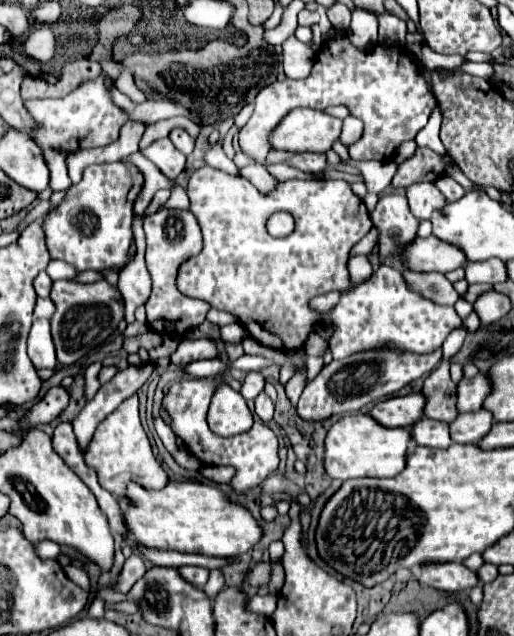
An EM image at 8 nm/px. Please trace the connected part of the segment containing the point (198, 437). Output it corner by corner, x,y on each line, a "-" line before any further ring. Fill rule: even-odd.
221,376
213,378
189,378
175,382
163,398
163,408
171,418
171,430
177,438
183,440
189,454
193,454
203,466
231,466
235,468
235,476
231,478
229,486
235,494
245,496
249,490
261,486
261,482
277,470
279,454
277,454
277,436
265,422
255,421
247,430
247,434
237,434
229,438
219,438
207,426
207,410
213,398
213,392
221,384

